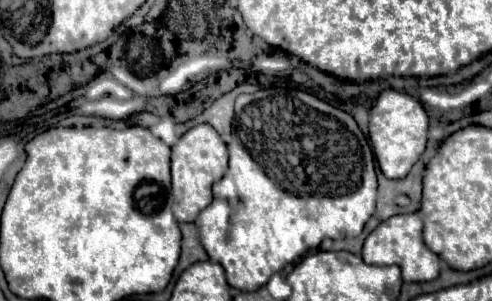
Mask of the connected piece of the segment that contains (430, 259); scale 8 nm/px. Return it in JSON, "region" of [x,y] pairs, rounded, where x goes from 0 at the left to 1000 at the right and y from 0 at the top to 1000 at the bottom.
{"region":[[[809,711],[809,718],[797,718],[793,731],[776,738],[740,797],[736,864],[744,877],[764,877],[764,884],[805,877],[817,897],[817,930],[821,937],[874,937],[874,930],[890,924],[890,904],[894,904],[890,850],[862,817],[858,738],[846,711]]]}

